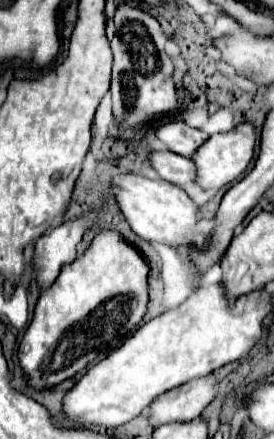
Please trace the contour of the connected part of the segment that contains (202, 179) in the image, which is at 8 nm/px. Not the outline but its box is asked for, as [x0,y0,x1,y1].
[192,123,256,189]

